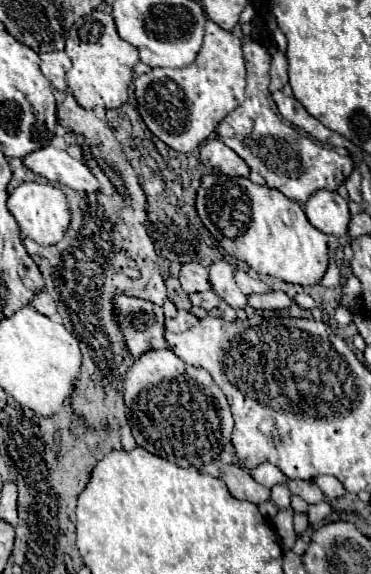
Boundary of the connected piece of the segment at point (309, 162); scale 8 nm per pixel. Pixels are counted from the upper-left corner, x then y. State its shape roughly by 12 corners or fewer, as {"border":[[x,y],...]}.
{"border":[[244,40],[246,100],[218,138],[270,188],[304,204],[352,158],[268,104],[270,52]]}

